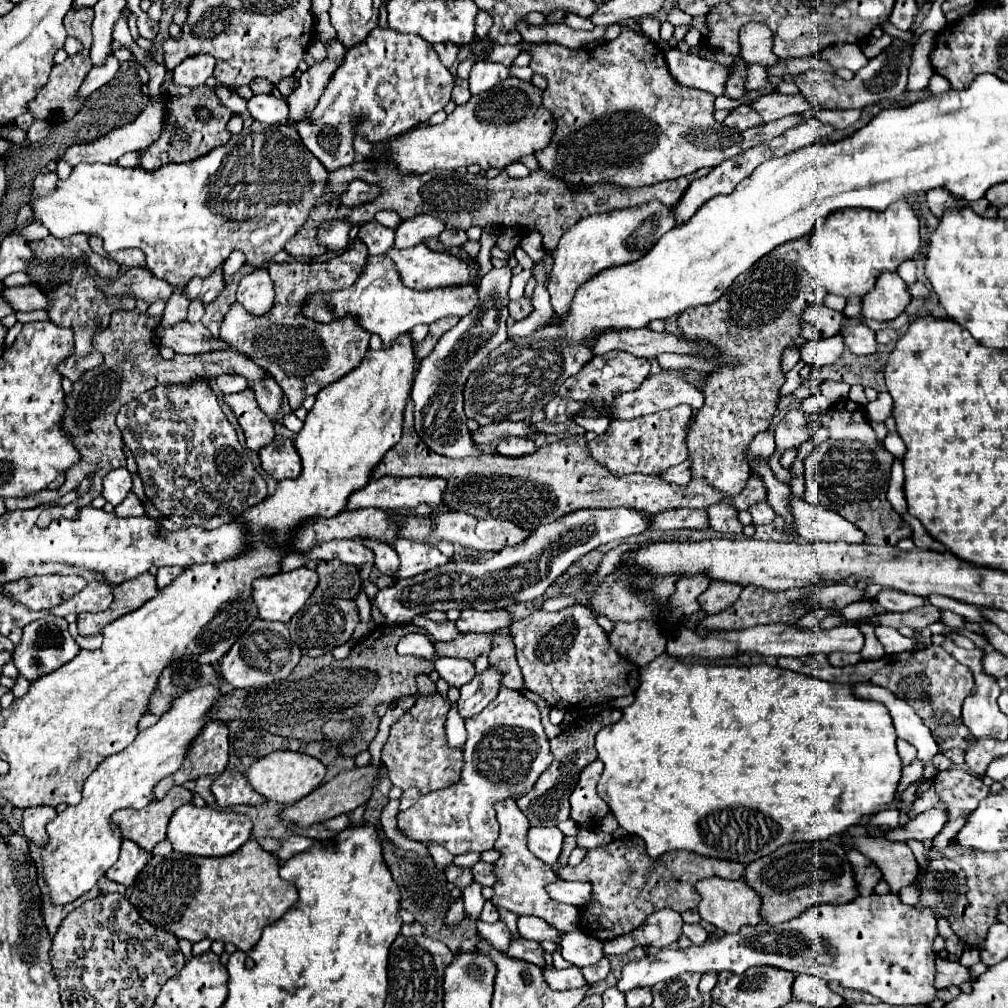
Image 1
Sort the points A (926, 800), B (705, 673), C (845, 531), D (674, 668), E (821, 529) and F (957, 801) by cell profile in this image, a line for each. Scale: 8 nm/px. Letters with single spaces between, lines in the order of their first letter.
A
B D
C E
F

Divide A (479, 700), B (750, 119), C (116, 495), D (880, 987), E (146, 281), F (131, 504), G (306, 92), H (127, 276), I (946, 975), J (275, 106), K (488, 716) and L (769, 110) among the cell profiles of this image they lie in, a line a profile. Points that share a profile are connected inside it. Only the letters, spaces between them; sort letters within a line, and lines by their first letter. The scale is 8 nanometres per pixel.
A
B
C
D
E H
F
G
I
J
K
L

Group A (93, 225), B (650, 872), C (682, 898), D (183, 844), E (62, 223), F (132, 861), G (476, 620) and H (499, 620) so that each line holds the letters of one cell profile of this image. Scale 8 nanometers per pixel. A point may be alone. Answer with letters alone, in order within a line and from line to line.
A E
B C
D
F
G H

